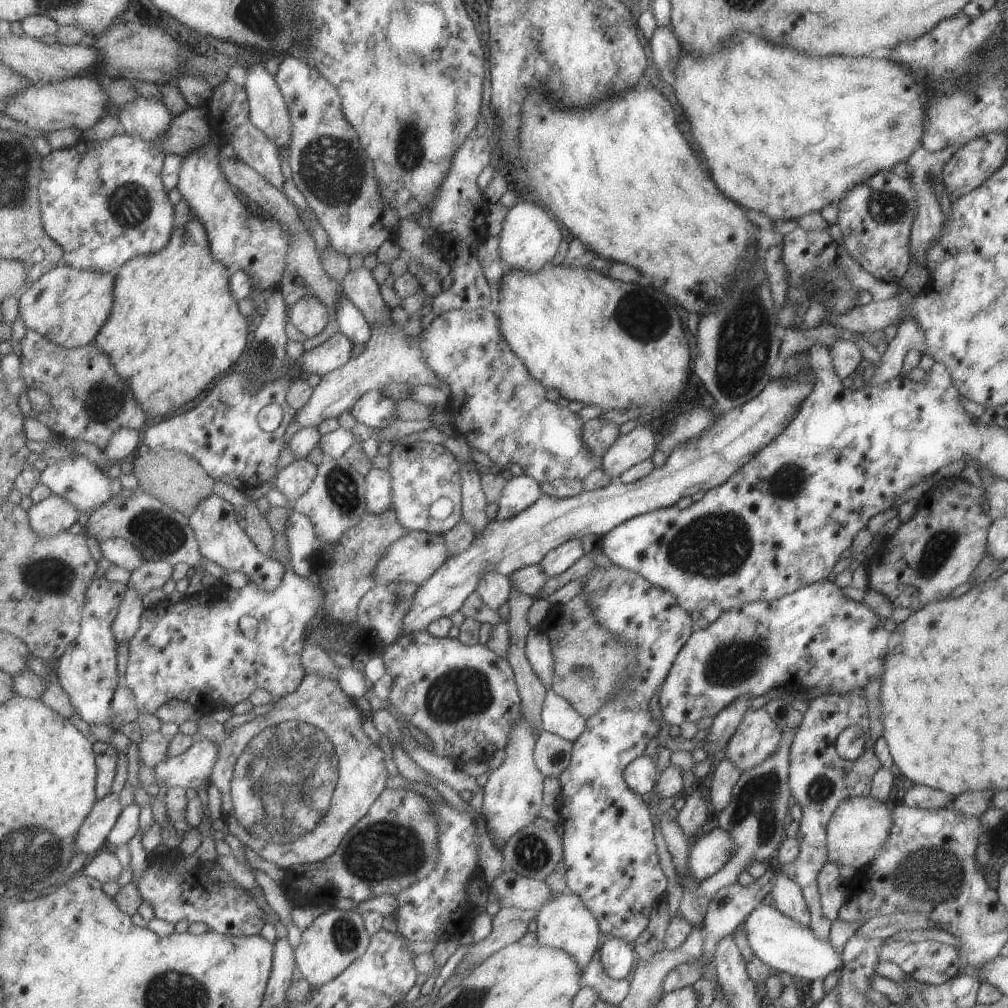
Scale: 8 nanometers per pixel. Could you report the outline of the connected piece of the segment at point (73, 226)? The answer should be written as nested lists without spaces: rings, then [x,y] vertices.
[[[124,131],[113,136],[113,138],[93,142],[92,140],[82,139],[77,146],[66,149],[52,149],[44,158],[43,176],[40,182],[40,201],[42,210],[42,221],[45,230],[53,240],[57,241],[65,249],[63,263],[74,266],[79,270],[97,271],[100,273],[115,273],[125,263],[135,259],[139,255],[152,255],[168,247],[171,242],[172,234],[175,232],[175,208],[169,200],[168,189],[164,183],[164,162],[166,153],[157,148],[153,143],[148,143],[142,138],[129,135]]]

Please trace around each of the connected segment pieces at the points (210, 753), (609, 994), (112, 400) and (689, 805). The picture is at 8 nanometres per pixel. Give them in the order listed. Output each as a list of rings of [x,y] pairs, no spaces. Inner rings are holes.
[[[204,737],[183,754],[160,762],[155,768],[155,781],[157,786],[203,791],[203,786],[212,778],[218,760],[219,746]]]
[[[591,959],[582,972],[581,984],[592,988],[599,1000],[618,1006],[628,995],[628,978],[613,980],[604,973],[598,959]]]
[[[28,329],[25,340],[21,342],[21,378],[26,382],[28,389],[43,389],[51,395],[53,408],[48,413],[38,413],[32,408],[28,390],[21,393],[18,398],[21,410],[35,418],[41,424],[46,425],[53,434],[61,435],[63,440],[68,442],[85,440],[98,446],[104,452],[106,444],[112,439],[113,433],[117,429],[129,427],[139,430],[145,424],[145,409],[137,402],[135,393],[128,383],[126,383],[113,366],[111,357],[99,350],[97,343],[93,341],[84,347],[68,349],[52,340],[44,337],[40,332]]]
[[[695,789],[686,797],[683,807],[677,813],[675,821],[681,832],[686,836],[689,846],[701,836],[701,826],[707,822],[705,804],[705,799]]]

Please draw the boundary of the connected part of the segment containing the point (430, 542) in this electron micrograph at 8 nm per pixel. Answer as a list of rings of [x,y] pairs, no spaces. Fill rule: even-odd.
[[[410,531],[401,540],[393,543],[385,556],[377,563],[374,572],[375,586],[391,583],[415,583],[422,585],[439,570],[439,567],[449,559],[446,540],[443,535],[425,531]]]

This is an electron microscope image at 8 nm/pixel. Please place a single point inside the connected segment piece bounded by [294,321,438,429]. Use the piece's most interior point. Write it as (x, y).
(390, 357)

